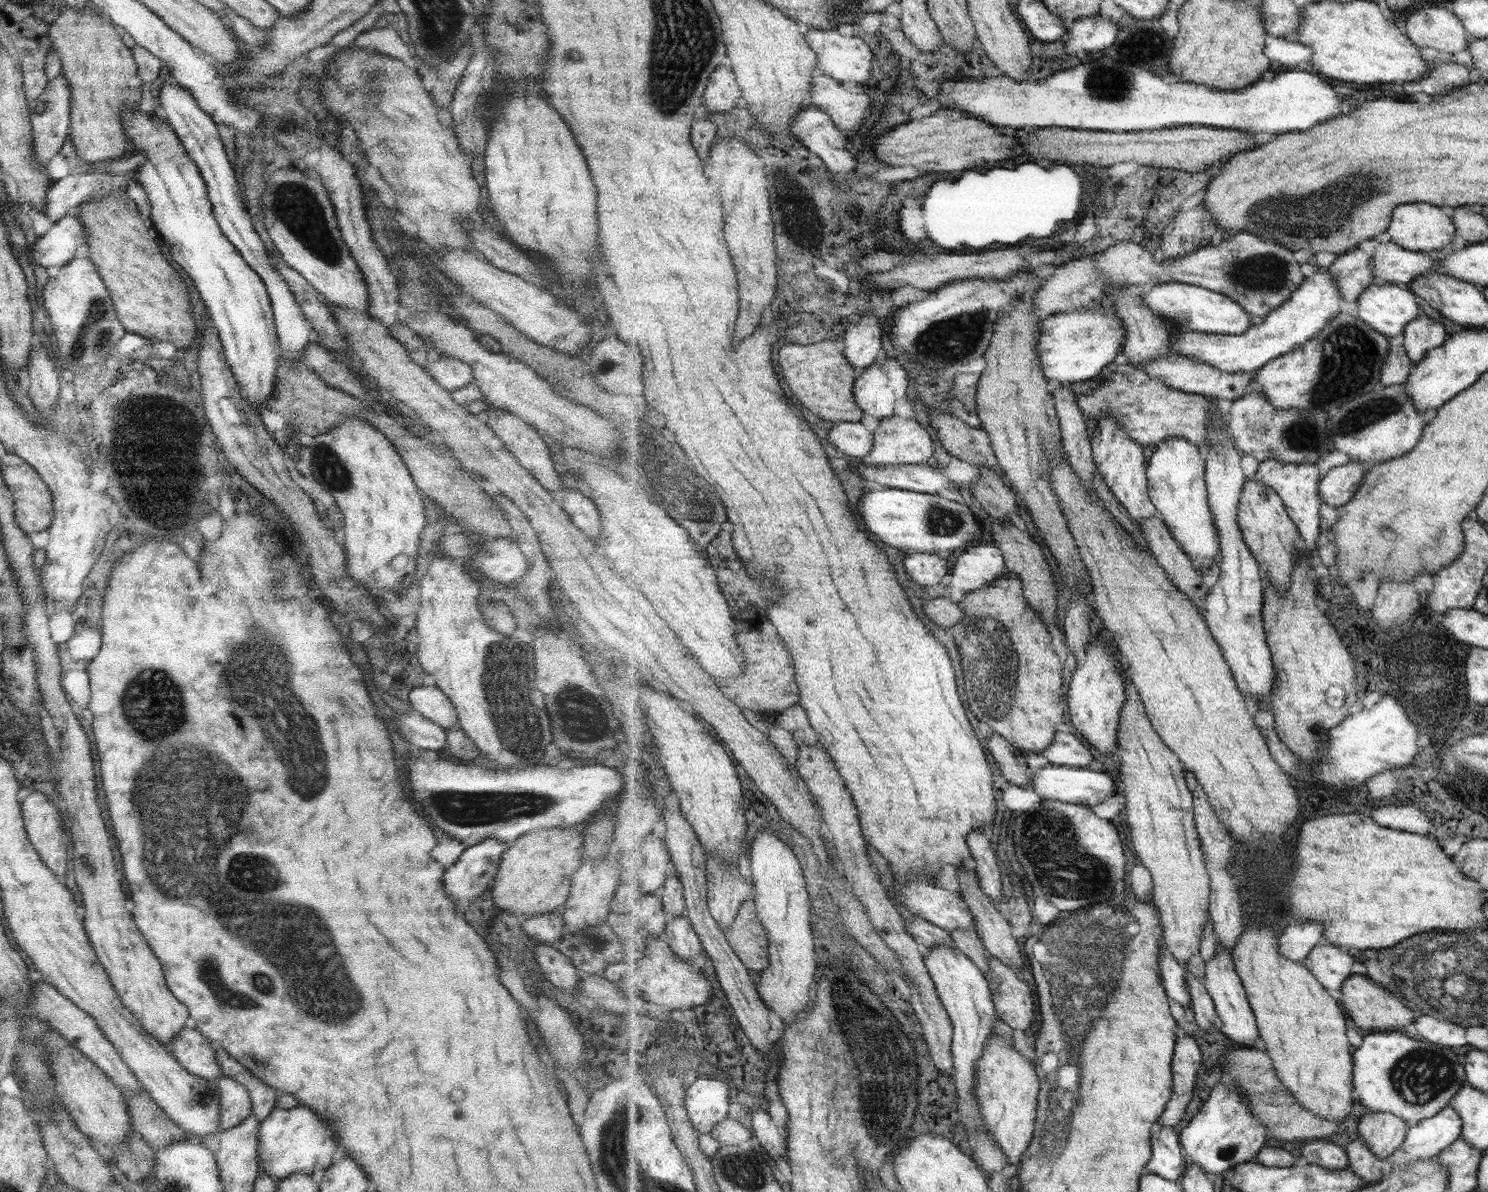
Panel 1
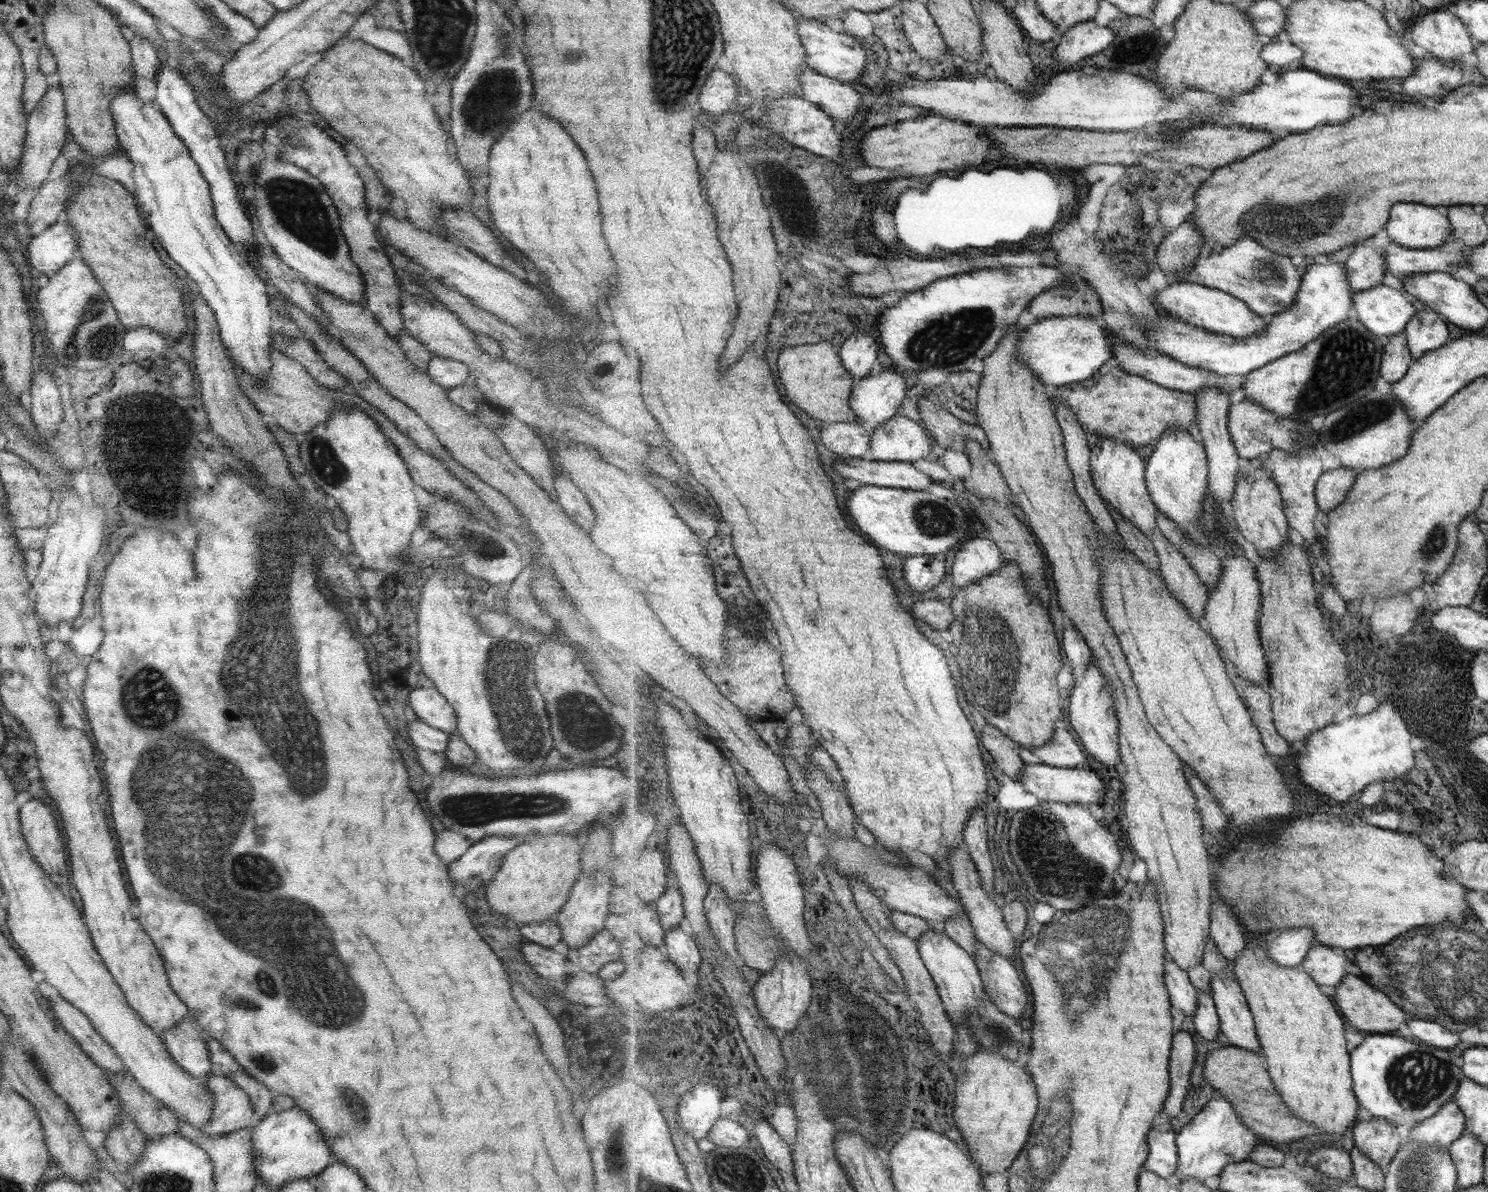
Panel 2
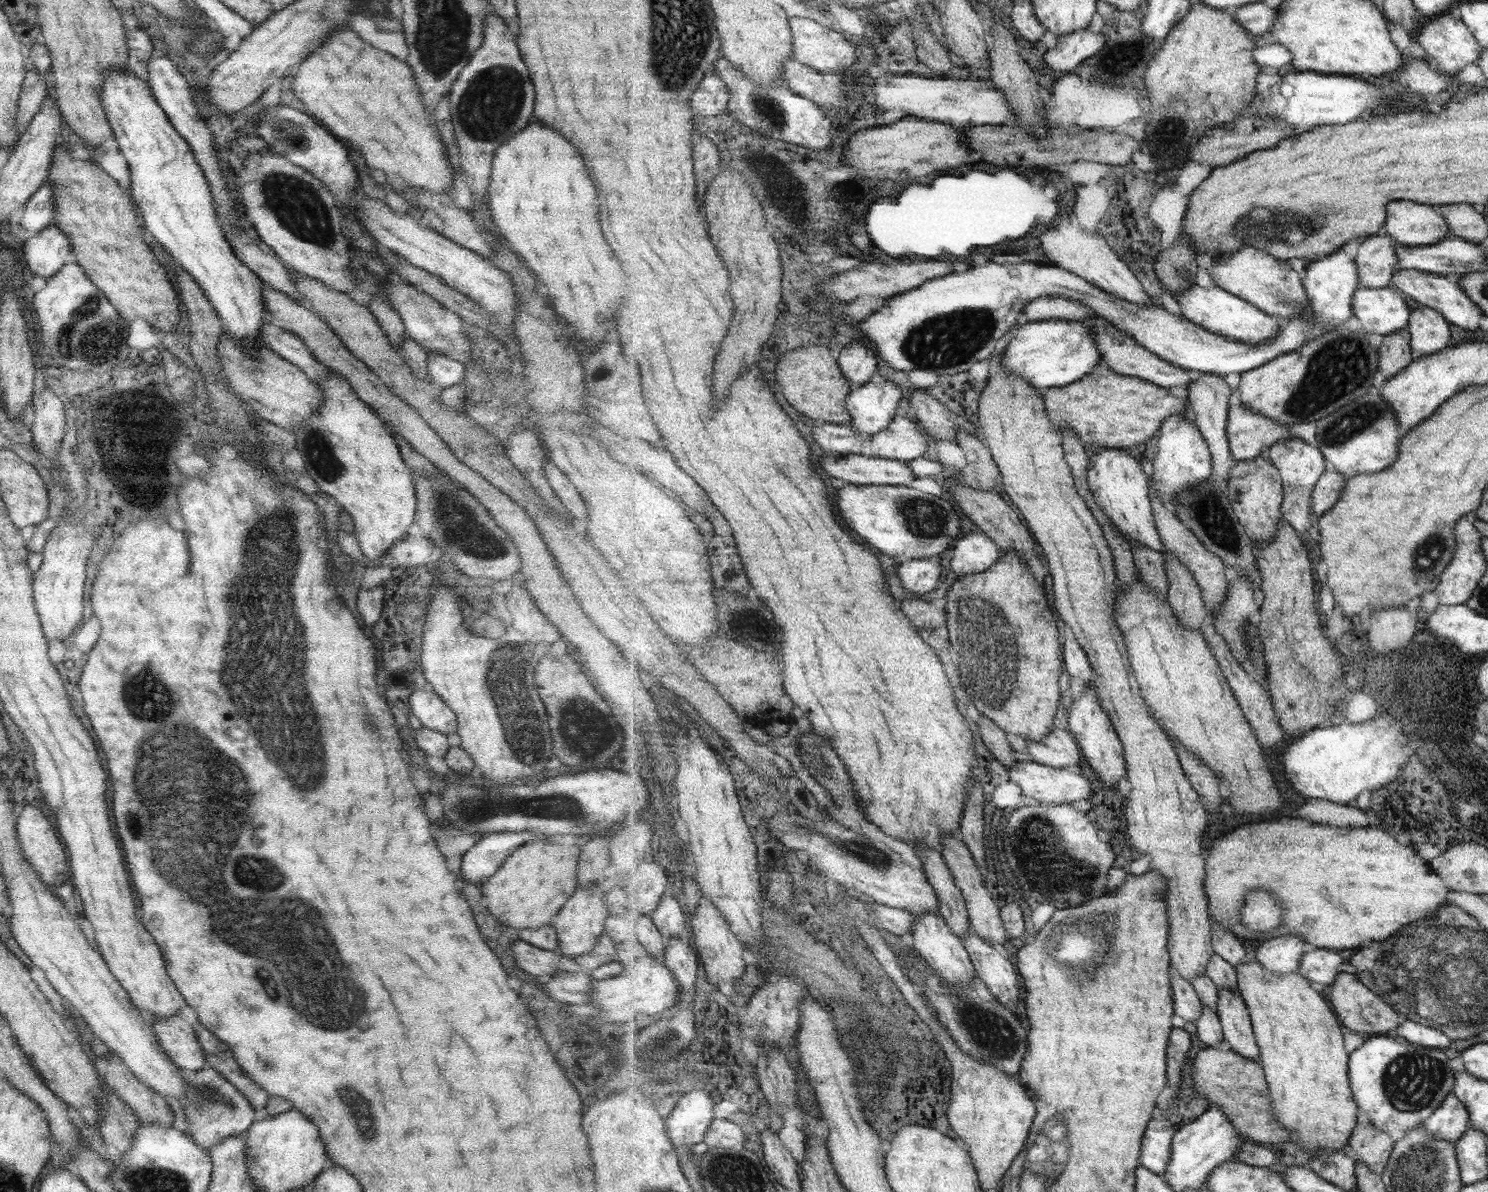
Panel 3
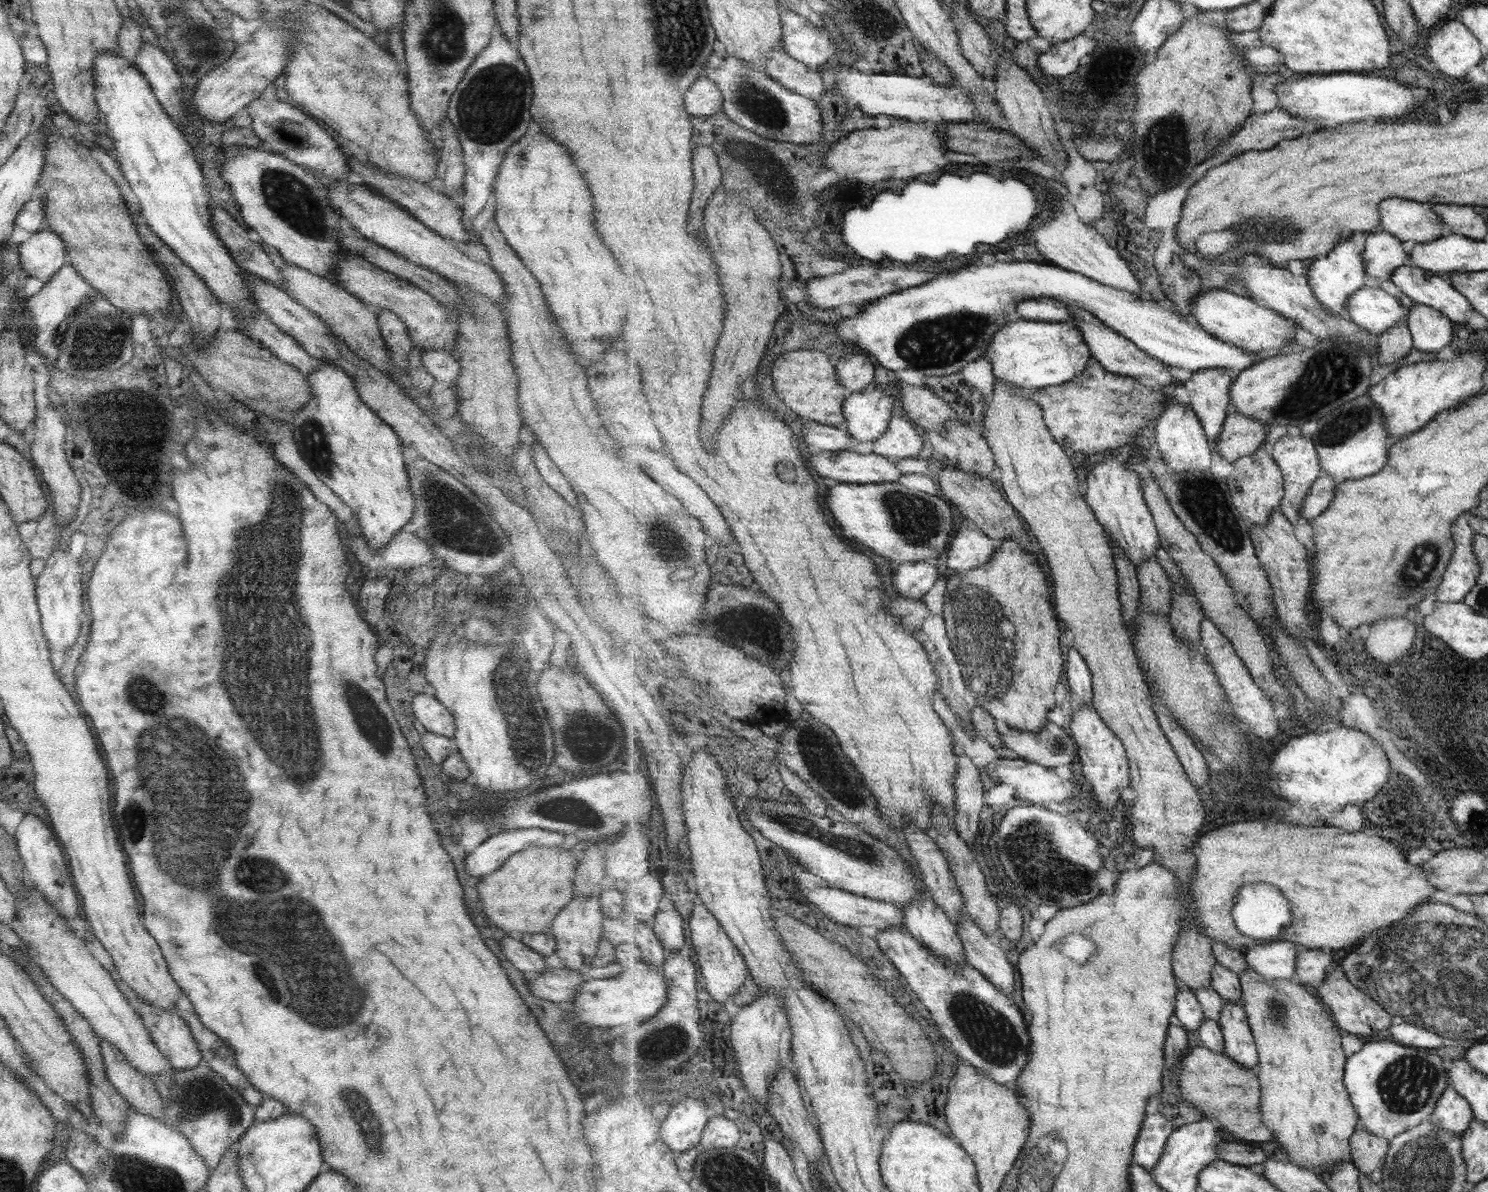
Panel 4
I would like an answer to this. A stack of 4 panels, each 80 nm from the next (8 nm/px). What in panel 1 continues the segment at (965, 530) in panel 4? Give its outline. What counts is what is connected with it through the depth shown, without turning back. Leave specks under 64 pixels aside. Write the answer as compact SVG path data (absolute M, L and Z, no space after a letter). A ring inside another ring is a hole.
M979 543L964 550L955 561L950 584L963 594L967 594L982 589L984 586L992 585L994 580L1002 579L1007 573L1009 570L1002 551L993 543Z

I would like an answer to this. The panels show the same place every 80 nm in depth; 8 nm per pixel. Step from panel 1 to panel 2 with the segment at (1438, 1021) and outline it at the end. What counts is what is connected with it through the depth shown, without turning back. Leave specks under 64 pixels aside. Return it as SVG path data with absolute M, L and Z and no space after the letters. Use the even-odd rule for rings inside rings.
M1349 974L1345 976L1344 982L1336 988L1334 998L1337 998L1336 1004L1340 1012L1346 1018L1346 1021L1357 1030L1365 1030L1365 1032L1381 1032L1381 1034L1389 1035L1389 1032L1397 1030L1403 1020L1413 1020L1409 1014L1405 1014L1397 1004L1393 1004L1393 1000L1379 992L1377 988L1373 988L1368 980L1363 980L1361 975ZM1413 1020L1407 1022L1411 1030L1405 1030L1408 1035L1413 1034L1418 1043L1425 1043L1429 1046L1436 1046L1441 1049L1455 1048L1461 1041L1461 1033L1453 1033L1439 1023L1427 1020Z

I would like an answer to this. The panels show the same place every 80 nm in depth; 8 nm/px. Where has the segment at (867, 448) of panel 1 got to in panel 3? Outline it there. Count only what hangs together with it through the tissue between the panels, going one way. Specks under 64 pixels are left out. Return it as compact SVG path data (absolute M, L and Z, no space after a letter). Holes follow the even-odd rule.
M815 423L812 438L826 454L858 455L865 444L864 436L852 426L852 423Z

